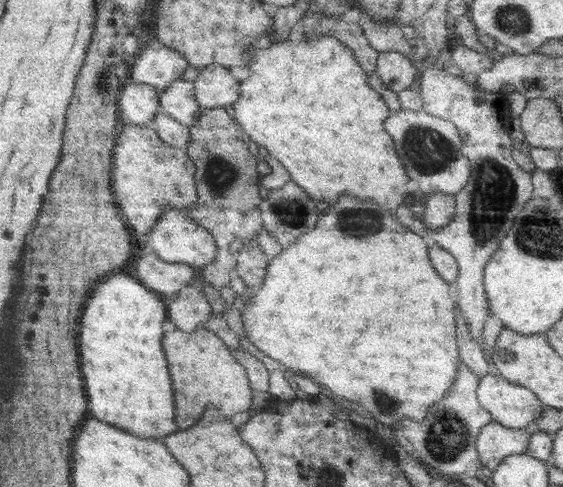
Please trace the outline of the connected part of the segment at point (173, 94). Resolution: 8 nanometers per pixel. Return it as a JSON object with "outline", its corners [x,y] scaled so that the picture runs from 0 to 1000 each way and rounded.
{"outline":[[[314,166],[286,199],[290,230],[302,234],[330,259],[341,261],[352,255],[357,242],[357,214],[345,168]]]}

